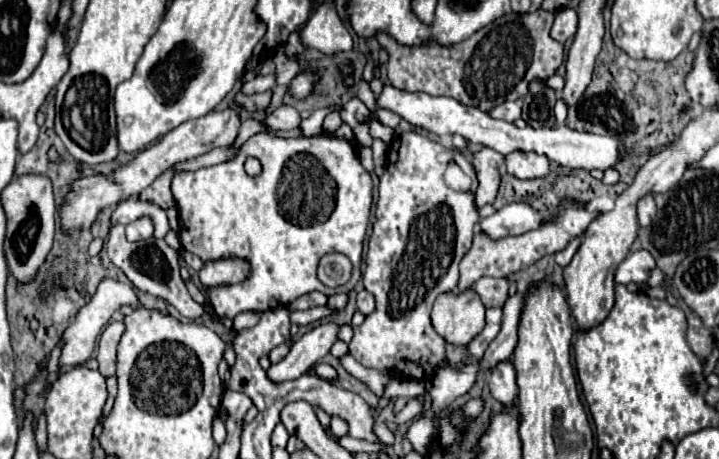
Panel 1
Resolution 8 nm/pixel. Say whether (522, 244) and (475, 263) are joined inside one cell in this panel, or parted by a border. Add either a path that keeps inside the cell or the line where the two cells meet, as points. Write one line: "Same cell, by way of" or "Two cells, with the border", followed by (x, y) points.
Same cell, by way of (498, 250)

